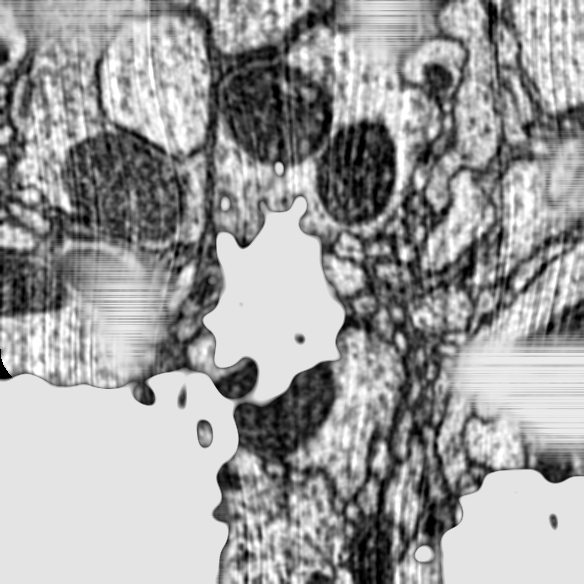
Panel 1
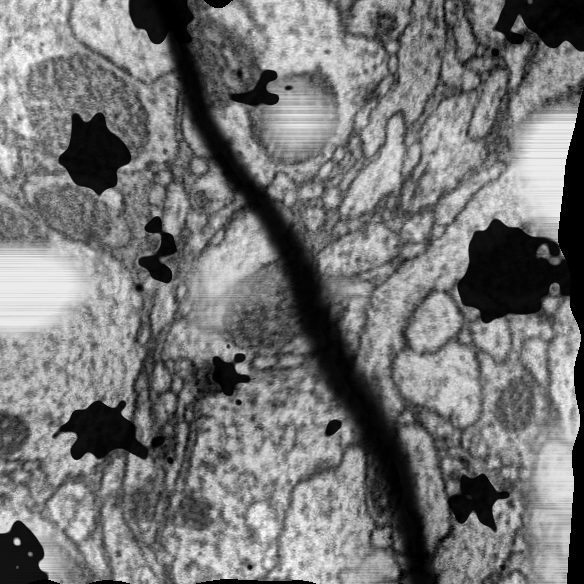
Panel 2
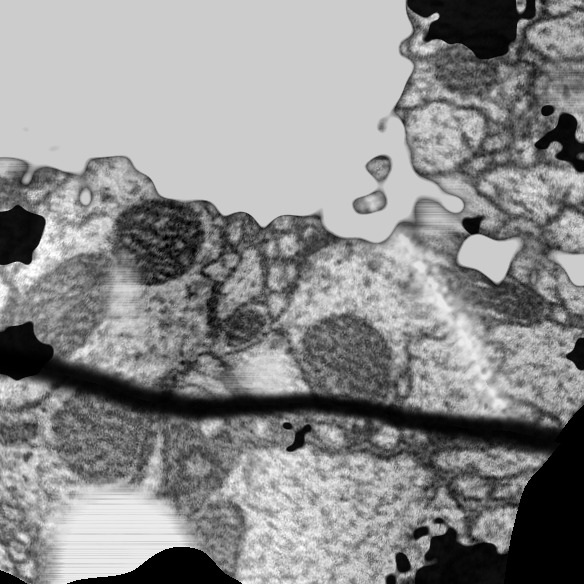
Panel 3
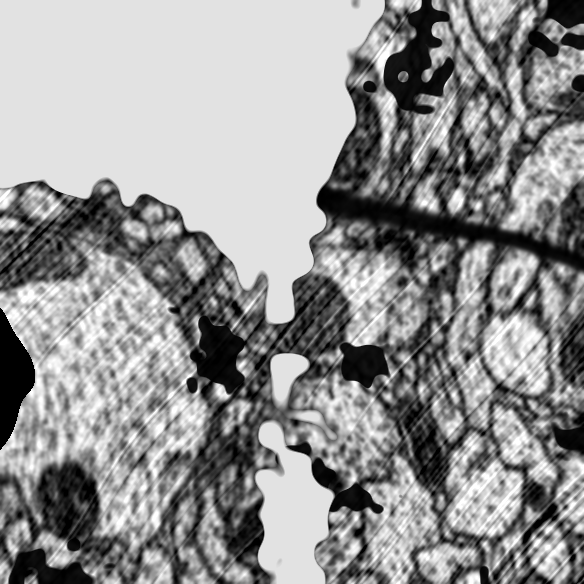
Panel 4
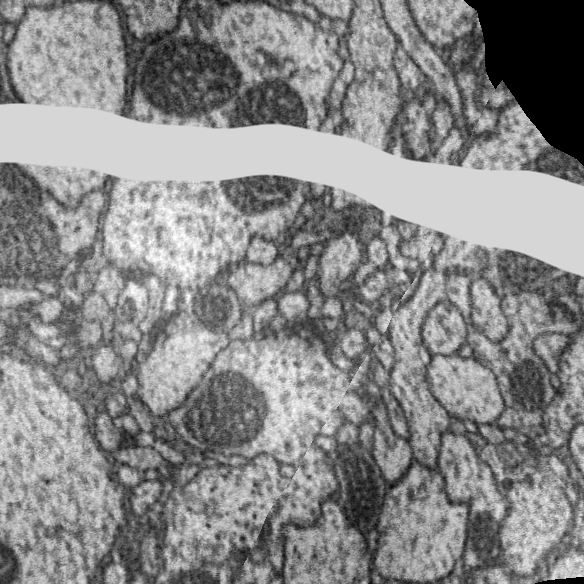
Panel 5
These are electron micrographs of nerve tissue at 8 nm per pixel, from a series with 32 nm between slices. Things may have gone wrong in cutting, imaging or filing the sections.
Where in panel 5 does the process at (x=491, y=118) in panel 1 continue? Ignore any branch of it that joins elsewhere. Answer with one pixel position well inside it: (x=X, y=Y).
(x=375, y=100)

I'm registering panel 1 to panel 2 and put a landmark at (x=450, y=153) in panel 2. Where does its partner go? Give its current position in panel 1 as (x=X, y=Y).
(x=527, y=219)

